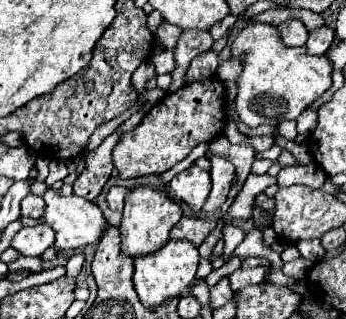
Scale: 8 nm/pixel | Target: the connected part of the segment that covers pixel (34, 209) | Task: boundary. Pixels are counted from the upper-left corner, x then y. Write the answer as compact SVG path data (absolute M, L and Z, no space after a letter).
M27 194L21 200L21 216L31 216L31 218L41 218L45 212L45 202L41 196Z

